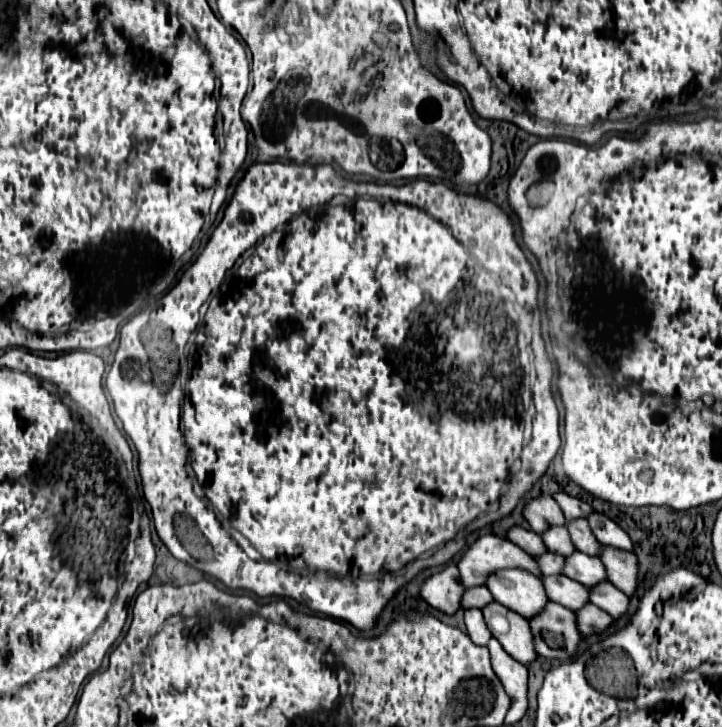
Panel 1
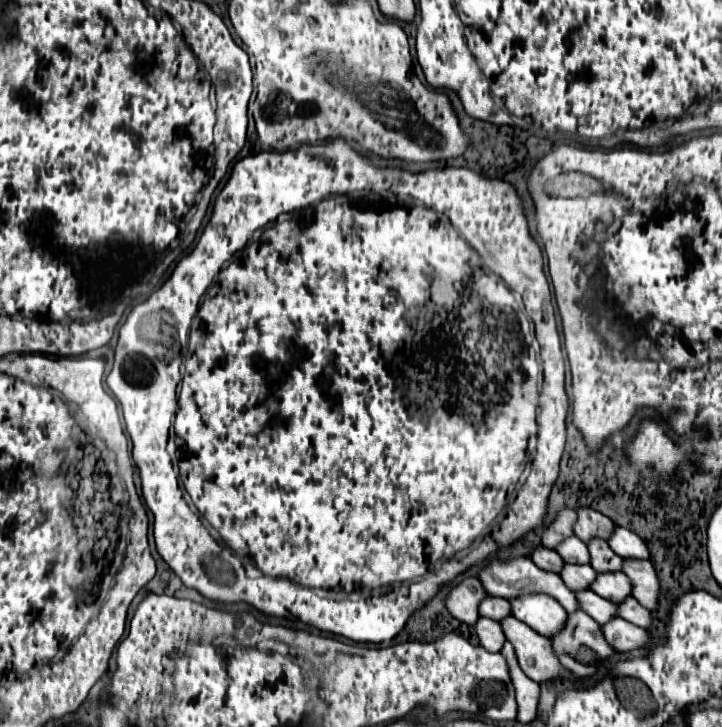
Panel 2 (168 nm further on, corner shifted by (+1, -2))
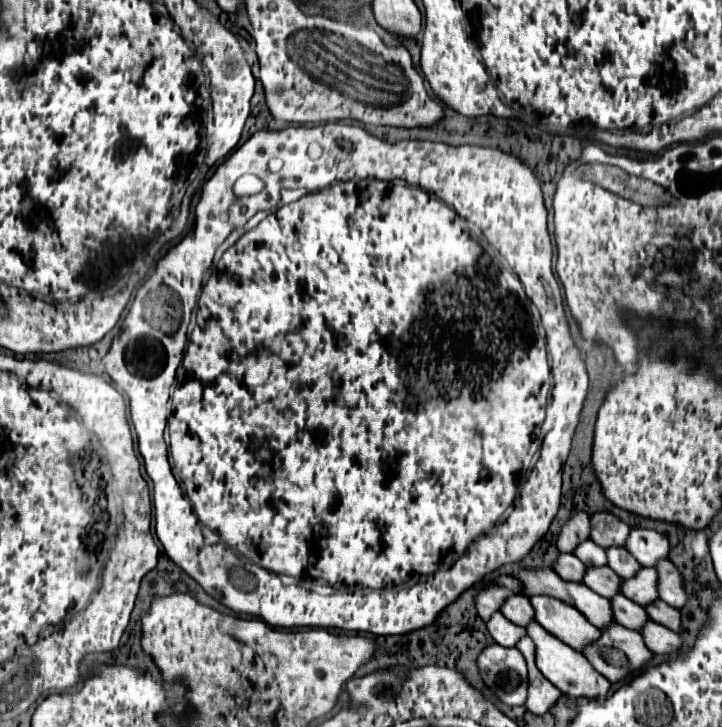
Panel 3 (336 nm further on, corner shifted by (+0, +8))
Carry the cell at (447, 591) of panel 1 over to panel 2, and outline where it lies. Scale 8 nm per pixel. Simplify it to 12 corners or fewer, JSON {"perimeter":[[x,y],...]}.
{"perimeter":[[475,577],[463,579],[447,597],[449,613],[475,625],[487,597]]}

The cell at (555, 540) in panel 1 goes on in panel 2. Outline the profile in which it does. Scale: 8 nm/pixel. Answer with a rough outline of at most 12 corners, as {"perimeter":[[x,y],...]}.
{"perimeter":[[577,537],[565,539],[557,553],[565,563],[591,561],[587,545]]}

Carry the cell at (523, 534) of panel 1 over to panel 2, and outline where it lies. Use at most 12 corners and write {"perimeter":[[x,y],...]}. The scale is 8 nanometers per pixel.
{"perimeter":[[537,547],[531,559],[547,571],[559,573],[563,559],[557,551]]}

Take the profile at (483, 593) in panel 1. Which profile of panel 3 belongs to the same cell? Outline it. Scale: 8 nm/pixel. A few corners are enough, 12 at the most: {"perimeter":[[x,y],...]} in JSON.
{"perimeter":[[524,595],[504,599],[500,613],[516,623],[534,619]]}

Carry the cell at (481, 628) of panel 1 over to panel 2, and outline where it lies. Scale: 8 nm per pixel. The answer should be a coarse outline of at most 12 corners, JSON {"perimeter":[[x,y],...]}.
{"perimeter":[[481,617],[475,625],[481,645],[497,653],[507,637],[499,621]]}

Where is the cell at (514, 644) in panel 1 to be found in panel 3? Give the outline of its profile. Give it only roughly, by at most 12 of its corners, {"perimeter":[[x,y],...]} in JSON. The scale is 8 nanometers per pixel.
{"perimeter":[[536,621],[526,625],[540,673],[572,699],[608,695],[610,681]]}

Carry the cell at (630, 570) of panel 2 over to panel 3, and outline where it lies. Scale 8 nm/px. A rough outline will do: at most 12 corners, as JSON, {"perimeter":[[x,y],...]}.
{"perimeter":[[660,559],[658,597],[682,609],[686,593],[680,571]]}

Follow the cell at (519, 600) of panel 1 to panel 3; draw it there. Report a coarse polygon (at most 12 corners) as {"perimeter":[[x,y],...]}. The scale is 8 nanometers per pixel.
{"perimeter":[[534,595],[534,619],[578,651],[600,631],[556,597]]}

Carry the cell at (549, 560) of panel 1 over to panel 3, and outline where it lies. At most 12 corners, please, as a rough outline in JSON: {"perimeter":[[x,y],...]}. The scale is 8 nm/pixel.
{"perimeter":[[606,565],[586,567],[582,581],[602,597],[616,595],[620,577]]}

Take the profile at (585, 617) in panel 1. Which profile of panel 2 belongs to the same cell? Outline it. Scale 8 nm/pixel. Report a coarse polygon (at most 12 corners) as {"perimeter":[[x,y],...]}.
{"perimeter":[[625,619],[603,625],[607,641],[623,653],[651,641],[647,629]]}

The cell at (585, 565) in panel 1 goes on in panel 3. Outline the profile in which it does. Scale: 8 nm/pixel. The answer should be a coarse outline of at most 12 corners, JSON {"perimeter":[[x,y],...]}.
{"perimeter":[[640,567],[620,583],[620,593],[638,605],[656,601],[656,571]]}

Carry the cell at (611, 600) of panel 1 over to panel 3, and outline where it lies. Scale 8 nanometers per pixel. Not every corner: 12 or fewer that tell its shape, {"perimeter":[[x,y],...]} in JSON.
{"perimeter":[[660,599],[644,609],[652,621],[680,631],[680,611]]}

